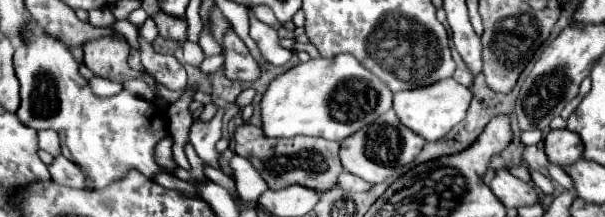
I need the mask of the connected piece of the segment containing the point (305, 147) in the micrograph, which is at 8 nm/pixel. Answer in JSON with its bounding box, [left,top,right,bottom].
[235,123,343,191]

